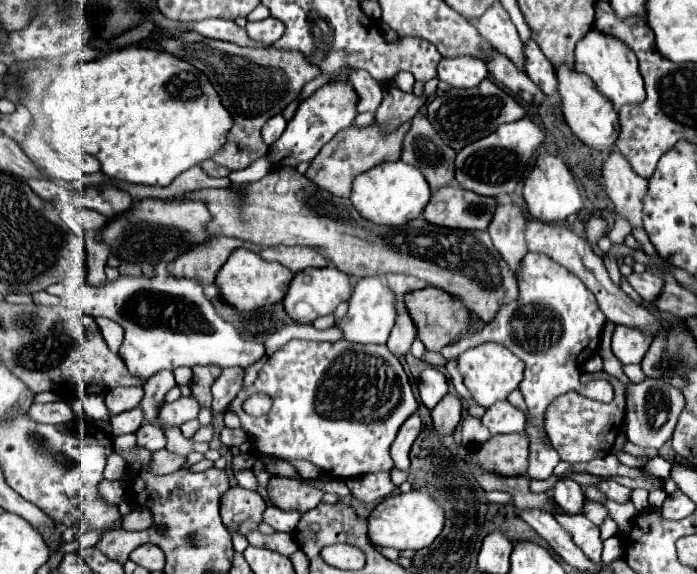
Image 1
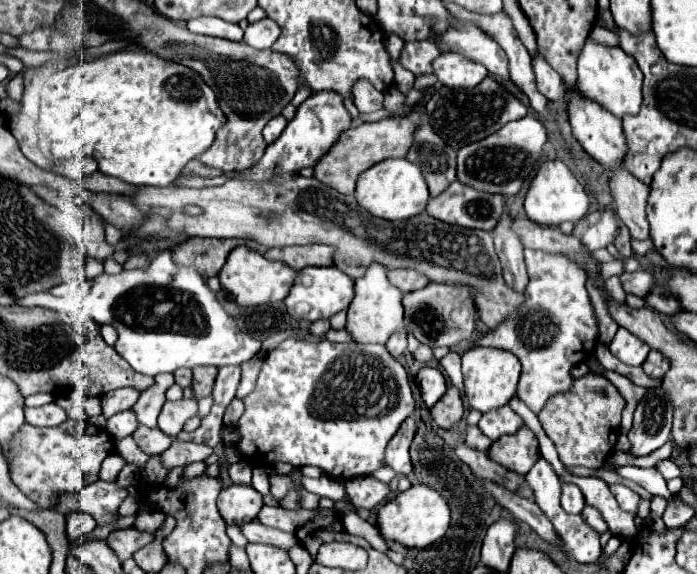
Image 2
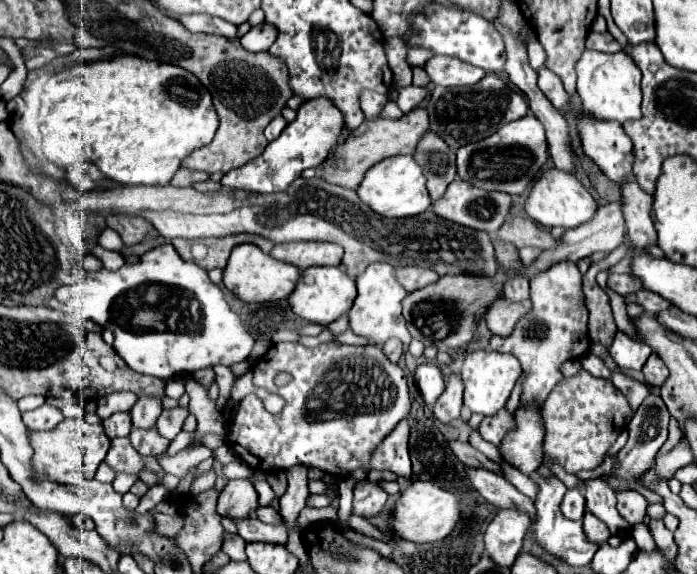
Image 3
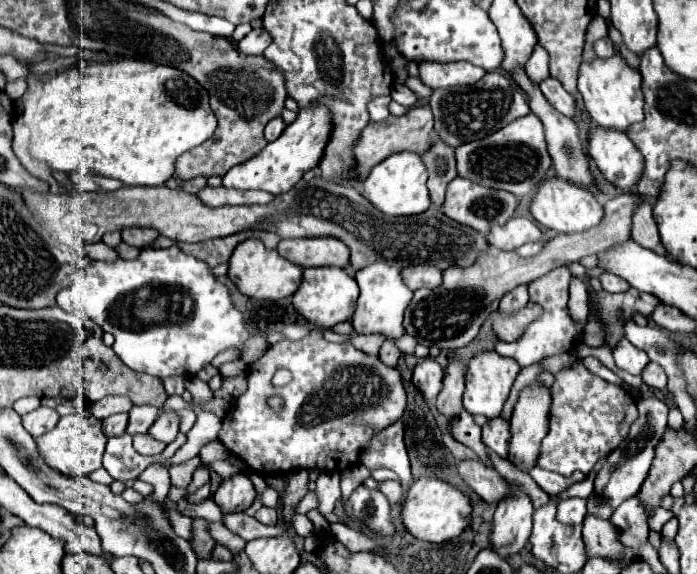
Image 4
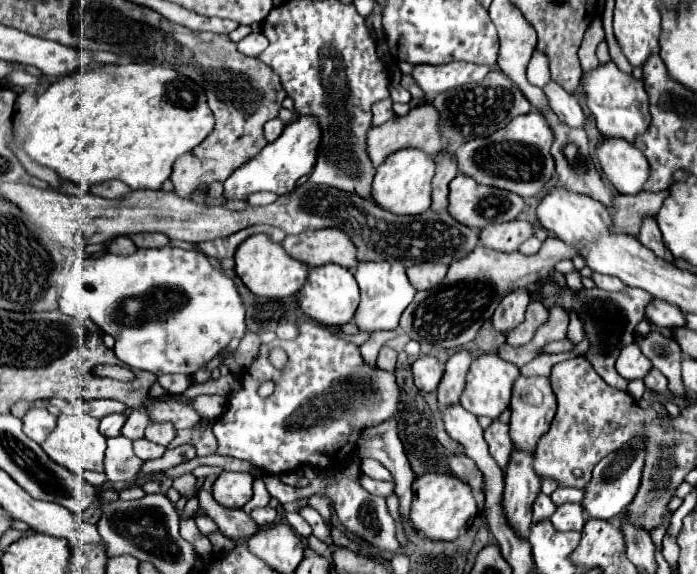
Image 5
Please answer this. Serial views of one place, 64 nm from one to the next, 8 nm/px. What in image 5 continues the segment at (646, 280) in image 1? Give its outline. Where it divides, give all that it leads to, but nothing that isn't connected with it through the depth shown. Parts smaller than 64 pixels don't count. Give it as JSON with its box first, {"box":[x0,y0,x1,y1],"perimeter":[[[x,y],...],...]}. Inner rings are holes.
{"box":[592,274,626,292],"perimeter":[[[594,274],[592,280],[596,282],[598,288],[602,288],[602,290],[610,290],[610,292],[620,292],[620,290],[626,286],[622,280],[612,278],[612,276],[606,276],[606,274]]]}

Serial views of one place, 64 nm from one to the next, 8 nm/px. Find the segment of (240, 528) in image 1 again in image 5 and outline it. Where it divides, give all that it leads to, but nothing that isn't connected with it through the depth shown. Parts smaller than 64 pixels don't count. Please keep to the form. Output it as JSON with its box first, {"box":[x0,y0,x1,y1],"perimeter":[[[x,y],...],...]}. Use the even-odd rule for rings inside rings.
{"box":[214,472,252,508],"perimeter":[[[224,472],[214,482],[214,500],[226,508],[242,508],[252,498],[252,482],[248,472]]]}

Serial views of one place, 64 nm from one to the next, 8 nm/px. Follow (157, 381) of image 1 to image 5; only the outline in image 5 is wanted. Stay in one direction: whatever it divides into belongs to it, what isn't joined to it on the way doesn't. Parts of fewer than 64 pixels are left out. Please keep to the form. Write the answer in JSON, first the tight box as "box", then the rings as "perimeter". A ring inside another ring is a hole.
{"box":[122,408,148,440],"perimeter":[[[138,408],[138,410],[132,410],[124,428],[122,428],[122,434],[130,440],[138,440],[144,436],[144,430],[148,426],[148,412],[144,412],[144,408]]]}

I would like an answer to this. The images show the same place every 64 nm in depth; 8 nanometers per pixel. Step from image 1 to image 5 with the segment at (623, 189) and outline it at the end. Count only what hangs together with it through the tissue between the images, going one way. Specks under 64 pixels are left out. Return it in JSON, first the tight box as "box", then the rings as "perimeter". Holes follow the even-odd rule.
{"box":[638,216,674,262],"perimeter":[[[644,216],[642,218],[642,226],[640,226],[640,232],[638,232],[638,240],[640,244],[644,244],[646,248],[650,248],[656,256],[668,260],[668,262],[674,262],[672,254],[668,252],[668,248],[662,244],[662,234],[658,230],[658,224],[654,218],[650,216]]]}

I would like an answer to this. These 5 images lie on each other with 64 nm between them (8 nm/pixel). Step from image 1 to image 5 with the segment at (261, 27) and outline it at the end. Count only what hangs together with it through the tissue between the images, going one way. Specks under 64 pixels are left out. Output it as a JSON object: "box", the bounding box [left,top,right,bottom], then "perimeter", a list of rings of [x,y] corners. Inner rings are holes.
{"box":[238,30,268,56],"perimeter":[[[254,30],[252,34],[248,34],[238,42],[238,50],[244,56],[258,56],[266,46],[268,46],[268,38],[260,30]]]}

